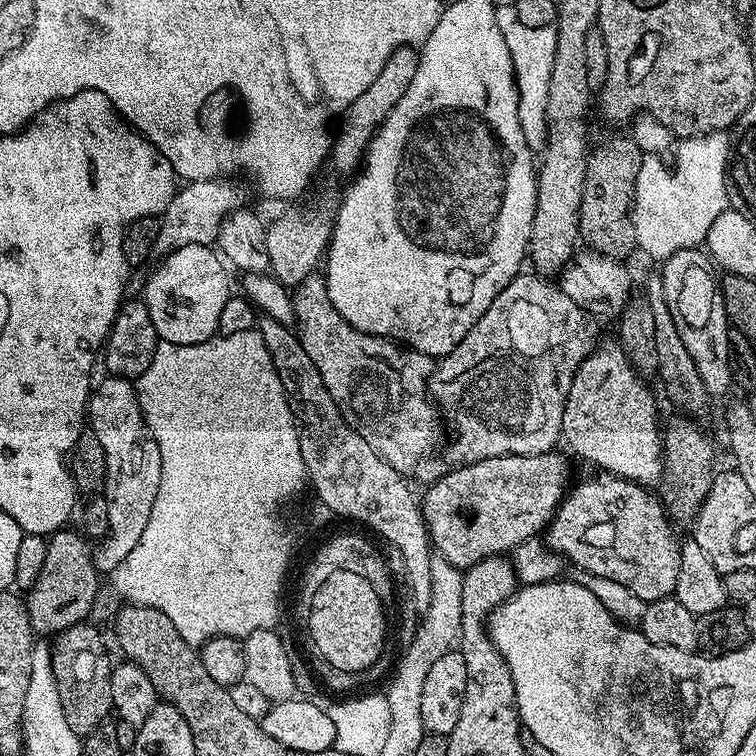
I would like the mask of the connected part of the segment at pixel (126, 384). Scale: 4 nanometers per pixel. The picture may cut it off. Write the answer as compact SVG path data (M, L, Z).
M111 374L105 377L88 397L86 420L91 431L98 434L106 458L108 530L101 544L95 545L94 555L97 569L110 574L142 542L142 530L150 522L150 510L154 510L154 498L158 498L158 486L162 482L162 454L158 454L158 442L154 442L148 431L148 423L136 401L135 383Z

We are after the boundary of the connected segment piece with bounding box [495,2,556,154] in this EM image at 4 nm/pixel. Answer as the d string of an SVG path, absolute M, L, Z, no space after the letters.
M510 2L499 3L495 17L498 28L506 39L510 50L512 65L515 68L516 90L519 94L519 124L522 126L523 137L533 154L542 148L542 129L546 121L546 98L550 90L550 70L554 70L554 50L556 49L556 29L553 26L525 26L519 21L517 11Z

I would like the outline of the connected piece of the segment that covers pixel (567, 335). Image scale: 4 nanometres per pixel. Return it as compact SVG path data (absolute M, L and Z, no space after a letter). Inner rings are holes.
M532 275L536 276L514 277L502 294L490 302L490 310L474 322L460 345L433 367L430 396L439 411L456 423L457 461L470 464L499 455L542 454L561 443L565 400L578 366L599 343L599 321L555 283L550 284L541 275Z

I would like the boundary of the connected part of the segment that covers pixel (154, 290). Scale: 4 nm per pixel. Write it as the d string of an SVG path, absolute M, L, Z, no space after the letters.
M191 244L169 252L159 261L160 265L145 284L142 299L150 310L156 335L163 343L201 344L219 333L222 308L230 297L229 269L225 261L212 251L209 245Z

